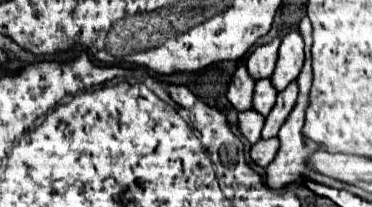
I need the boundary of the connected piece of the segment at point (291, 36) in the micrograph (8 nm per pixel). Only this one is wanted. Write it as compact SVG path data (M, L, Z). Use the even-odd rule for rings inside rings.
M288 32L280 44L280 54L276 62L276 70L272 74L272 84L276 92L282 92L290 82L298 78L304 62L304 42L300 32Z

